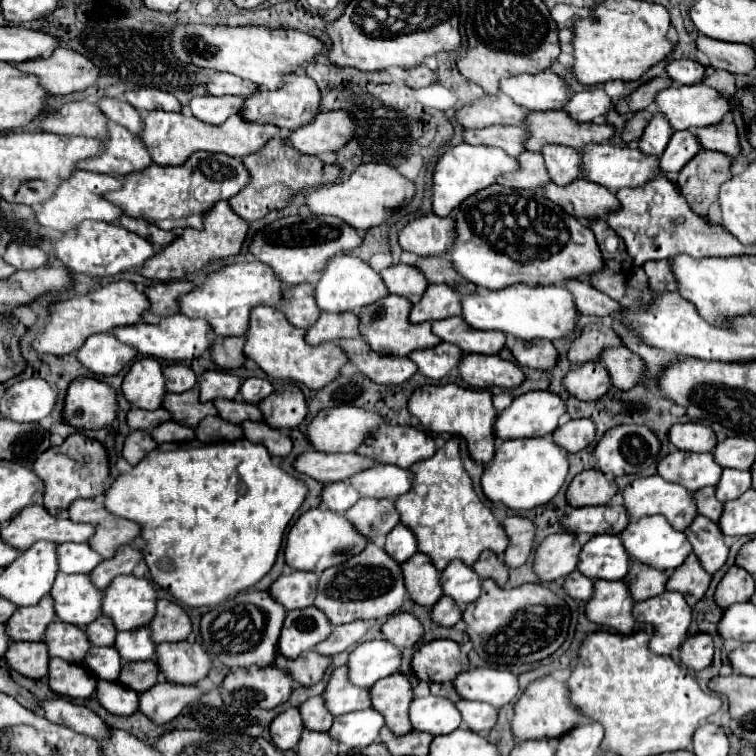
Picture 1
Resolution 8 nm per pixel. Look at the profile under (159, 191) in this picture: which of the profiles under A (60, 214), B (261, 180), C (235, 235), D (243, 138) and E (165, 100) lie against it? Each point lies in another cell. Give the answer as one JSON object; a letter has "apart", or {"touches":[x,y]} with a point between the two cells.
{"A":{"touches":[110,201]},"B":{"touches":[248,180]},"C":{"touches":[201,218]},"D":{"touches":[192,153]},"E":"apart"}

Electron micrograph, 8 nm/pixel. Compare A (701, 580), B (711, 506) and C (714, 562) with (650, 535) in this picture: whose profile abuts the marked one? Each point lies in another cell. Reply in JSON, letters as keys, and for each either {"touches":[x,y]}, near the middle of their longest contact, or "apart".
{"A":{"touches":[682,563]},"B":"apart","C":{"touches":[688,541]}}

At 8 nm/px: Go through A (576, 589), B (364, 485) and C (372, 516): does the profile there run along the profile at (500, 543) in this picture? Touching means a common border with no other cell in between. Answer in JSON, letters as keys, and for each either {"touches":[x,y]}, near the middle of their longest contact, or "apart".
{"A":"apart","B":{"touches":[411,487]},"C":{"touches":[397,510]}}

